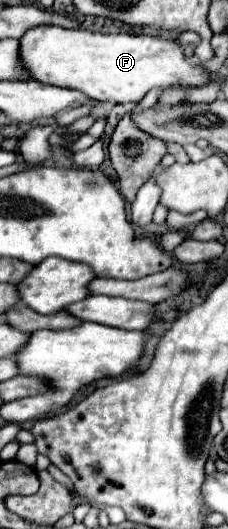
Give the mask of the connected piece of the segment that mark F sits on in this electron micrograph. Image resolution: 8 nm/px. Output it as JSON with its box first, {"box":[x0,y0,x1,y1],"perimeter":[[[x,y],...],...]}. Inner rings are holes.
{"box":[21,25,211,103],"perimeter":[[[45,25],[31,29],[21,37],[21,59],[33,79],[77,89],[89,95],[95,101],[109,101],[109,103],[139,103],[147,91],[151,89],[169,89],[169,87],[201,87],[207,85],[211,75],[199,67],[197,59],[185,57],[183,53],[185,45],[181,45],[177,39],[167,37],[151,37],[151,35],[129,35],[129,33],[95,33],[87,29],[61,29],[55,25]]]}

